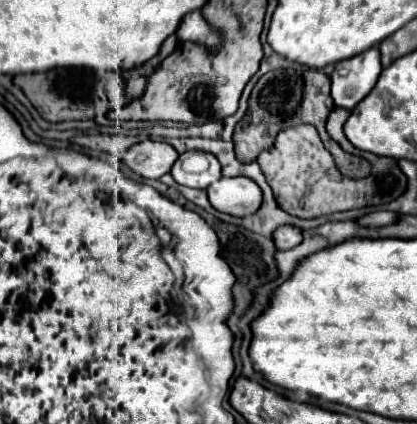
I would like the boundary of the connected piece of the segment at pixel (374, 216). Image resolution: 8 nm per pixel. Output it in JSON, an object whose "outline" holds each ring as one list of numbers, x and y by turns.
{"outline":[[379,211,379,213,371,213,365,215,363,219,359,219,361,225,389,225,389,221,395,221,397,213,389,213,389,211]]}

